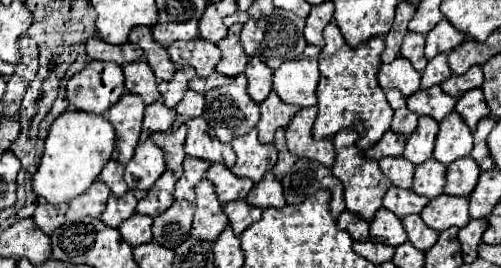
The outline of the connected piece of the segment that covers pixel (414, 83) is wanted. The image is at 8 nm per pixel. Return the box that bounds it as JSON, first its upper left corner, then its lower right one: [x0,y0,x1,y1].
[377,56,421,96]

